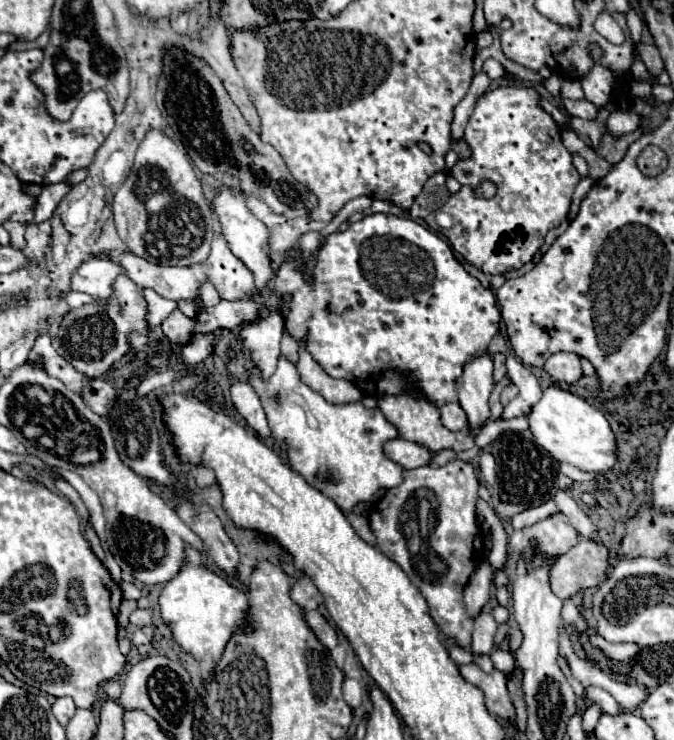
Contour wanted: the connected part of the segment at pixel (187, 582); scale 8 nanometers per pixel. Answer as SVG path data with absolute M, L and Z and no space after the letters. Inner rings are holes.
M193 551L193 555L187 555L187 563L179 571L179 575L165 585L159 597L159 607L163 621L173 631L177 643L195 659L211 655L213 661L221 657L225 643L249 609L247 595L243 591L235 589L225 577L199 565L197 551Z

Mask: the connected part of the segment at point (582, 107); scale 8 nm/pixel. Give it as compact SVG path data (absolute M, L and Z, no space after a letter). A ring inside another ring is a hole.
M563 99L565 109L569 111L569 115L573 117L581 117L581 119L595 119L597 115L597 107L593 103L589 103L587 99Z

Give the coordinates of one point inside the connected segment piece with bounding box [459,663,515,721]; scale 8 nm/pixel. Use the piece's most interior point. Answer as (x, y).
(494, 685)

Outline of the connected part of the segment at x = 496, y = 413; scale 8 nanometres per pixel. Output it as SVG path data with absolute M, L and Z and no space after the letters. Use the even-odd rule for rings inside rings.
M503 379L501 383L497 383L495 385L495 389L493 389L493 393L491 393L491 421L495 421L495 419L499 419L501 417L501 403L499 403L499 395L501 395L501 389L505 387L509 383L509 379Z

